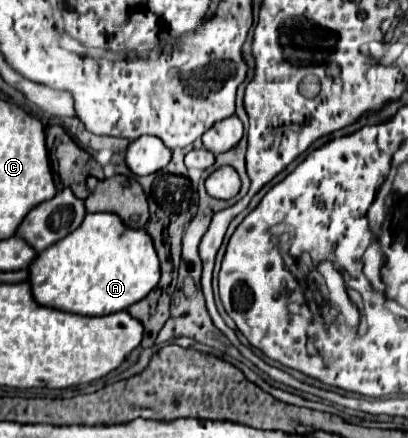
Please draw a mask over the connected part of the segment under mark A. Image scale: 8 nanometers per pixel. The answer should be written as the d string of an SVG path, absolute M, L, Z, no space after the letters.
M86 214L80 228L70 236L38 252L28 272L32 296L40 306L102 316L126 310L142 300L160 280L160 262L152 240L142 230L124 228L116 214Z

